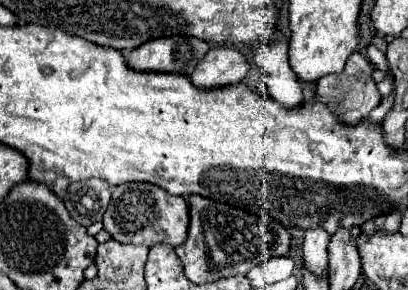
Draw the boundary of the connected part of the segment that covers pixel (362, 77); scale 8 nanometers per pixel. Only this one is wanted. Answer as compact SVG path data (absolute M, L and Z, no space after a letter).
M355 52L347 58L345 70L341 74L331 74L317 82L315 98L323 100L323 104L331 104L331 108L335 108L335 116L339 116L339 120L343 120L343 124L355 124L355 120L365 120L367 114L381 100L377 86L371 78L371 70L373 70L371 64L359 52Z

